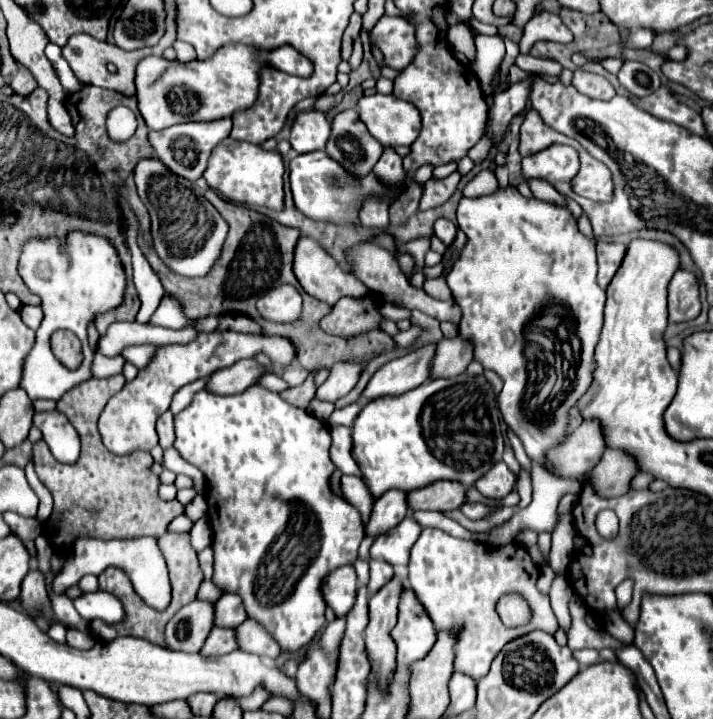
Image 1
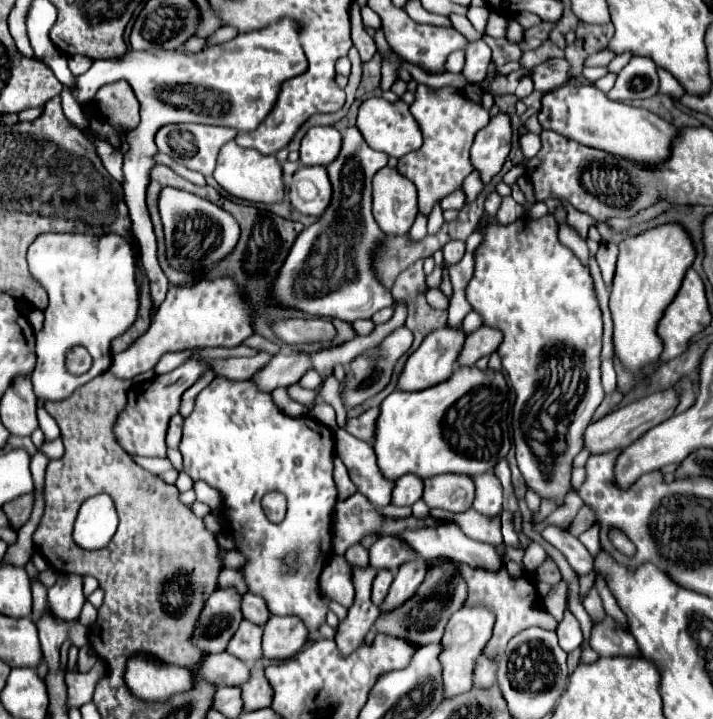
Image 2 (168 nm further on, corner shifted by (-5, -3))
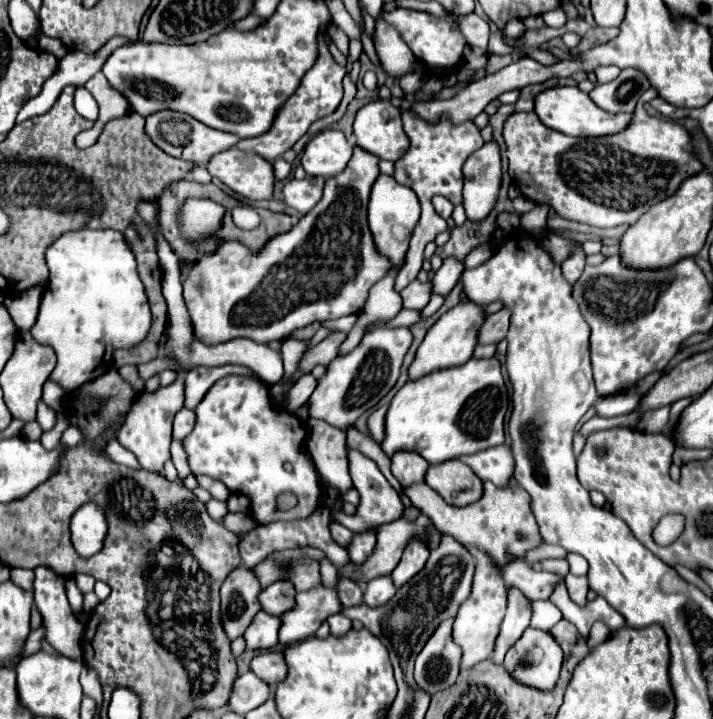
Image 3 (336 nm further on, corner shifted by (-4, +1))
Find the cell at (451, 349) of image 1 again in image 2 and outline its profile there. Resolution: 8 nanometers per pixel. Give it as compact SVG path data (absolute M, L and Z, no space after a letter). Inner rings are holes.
M485 325L479 327L477 331L473 331L465 337L465 343L461 347L457 365L459 367L475 365L477 359L481 359L485 355L491 355L499 347L499 343L501 343L501 333L497 333L497 329L489 329Z

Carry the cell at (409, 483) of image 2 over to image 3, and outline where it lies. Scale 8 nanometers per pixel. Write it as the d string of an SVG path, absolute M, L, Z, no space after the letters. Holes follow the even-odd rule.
M400 451L392 455L392 475L400 481L402 487L412 483L422 483L424 473L428 469L428 461L412 451Z

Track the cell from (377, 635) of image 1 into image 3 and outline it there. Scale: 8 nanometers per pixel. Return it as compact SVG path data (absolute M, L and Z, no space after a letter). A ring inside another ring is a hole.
M412 537L404 549L404 555L398 563L398 567L392 571L392 581L396 587L402 587L416 575L428 561L428 545L420 537Z

